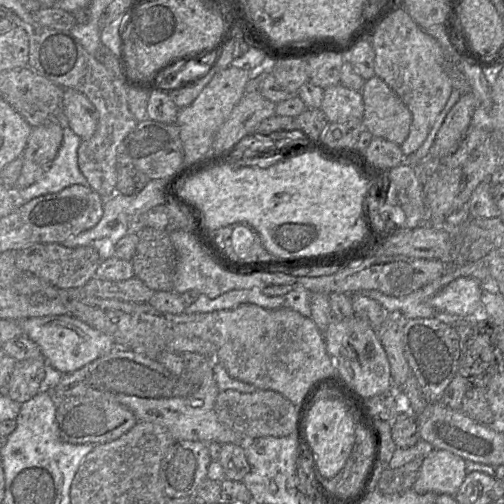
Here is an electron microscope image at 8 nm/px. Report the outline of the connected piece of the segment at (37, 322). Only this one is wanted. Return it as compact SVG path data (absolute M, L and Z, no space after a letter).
M70 314L26 318L18 323L23 335L39 346L47 365L62 374L82 368L116 346L110 336Z

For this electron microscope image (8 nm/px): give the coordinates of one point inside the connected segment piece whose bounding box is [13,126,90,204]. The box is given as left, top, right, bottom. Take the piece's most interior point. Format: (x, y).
(64, 171)

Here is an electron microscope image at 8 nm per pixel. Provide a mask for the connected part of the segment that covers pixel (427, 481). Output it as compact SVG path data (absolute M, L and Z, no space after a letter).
M433 449L423 458L412 489L418 494L433 492L454 496L467 474L465 460L442 449Z

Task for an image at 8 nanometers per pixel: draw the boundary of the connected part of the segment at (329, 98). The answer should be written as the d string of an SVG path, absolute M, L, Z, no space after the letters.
M341 84L325 88L320 109L329 123L362 120L364 103L361 91L348 89Z

